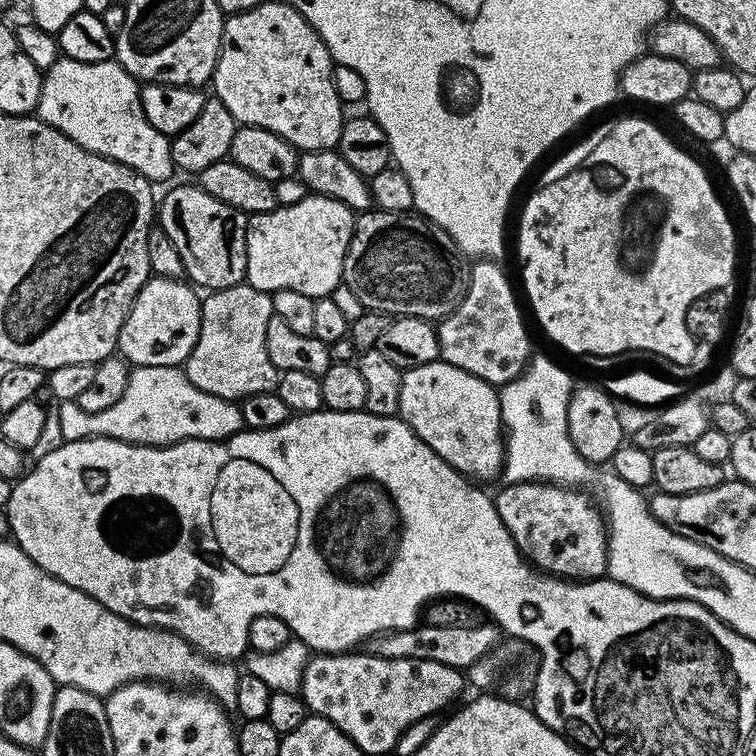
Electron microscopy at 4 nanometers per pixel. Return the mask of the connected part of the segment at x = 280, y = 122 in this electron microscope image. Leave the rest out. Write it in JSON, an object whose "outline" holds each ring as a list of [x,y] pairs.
{"outline":[[[262,2],[256,8],[251,8],[245,12],[237,12],[229,15],[224,21],[224,33],[222,34],[222,42],[220,43],[220,53],[218,54],[218,62],[216,68],[212,71],[210,81],[211,87],[214,89],[214,94],[222,102],[222,106],[226,106],[226,110],[230,110],[230,114],[234,114],[234,118],[241,125],[249,124],[250,126],[258,126],[270,130],[274,134],[278,134],[288,144],[297,150],[309,152],[310,150],[322,150],[323,148],[335,149],[340,142],[342,134],[342,126],[346,119],[345,105],[340,103],[338,98],[338,90],[334,90],[334,78],[332,70],[334,61],[330,50],[326,46],[326,42],[322,42],[322,38],[314,30],[314,26],[310,26],[310,22],[306,22],[306,18],[298,10],[291,8],[287,2],[280,4],[268,4]]]}

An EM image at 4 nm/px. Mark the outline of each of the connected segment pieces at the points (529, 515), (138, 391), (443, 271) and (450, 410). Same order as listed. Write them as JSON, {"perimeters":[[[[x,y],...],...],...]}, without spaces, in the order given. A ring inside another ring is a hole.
{"perimeters":[[[[539,480],[505,483],[503,487],[494,496],[498,518],[502,518],[506,530],[510,530],[510,538],[514,538],[521,556],[529,564],[557,578],[571,578],[576,582],[599,580],[607,573],[608,529],[597,501],[587,491],[565,488],[562,484],[545,484]]],[[[180,366],[133,367],[128,373],[122,398],[107,410],[86,414],[86,410],[74,402],[61,403],[57,408],[60,409],[54,412],[54,424],[60,427],[59,439],[64,442],[101,436],[160,448],[163,444],[177,444],[179,440],[228,440],[245,431],[240,404],[198,390]]],[[[369,210],[355,217],[350,246],[344,259],[342,283],[354,290],[358,302],[370,312],[385,312],[390,317],[413,316],[439,322],[466,298],[466,290],[472,273],[469,257],[454,242],[446,230],[442,230],[426,217],[410,212],[382,212]]],[[[443,360],[410,368],[402,378],[399,419],[414,430],[438,458],[476,482],[492,480],[504,467],[506,433],[500,422],[500,398],[491,384]]]]}

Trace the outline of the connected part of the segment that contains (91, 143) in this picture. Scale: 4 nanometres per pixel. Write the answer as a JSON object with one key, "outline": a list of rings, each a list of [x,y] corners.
{"outline":[[[59,58],[43,73],[34,112],[42,122],[78,142],[78,146],[125,164],[147,180],[168,180],[177,171],[172,161],[172,142],[146,122],[140,89],[141,85],[115,59],[74,62]]]}

